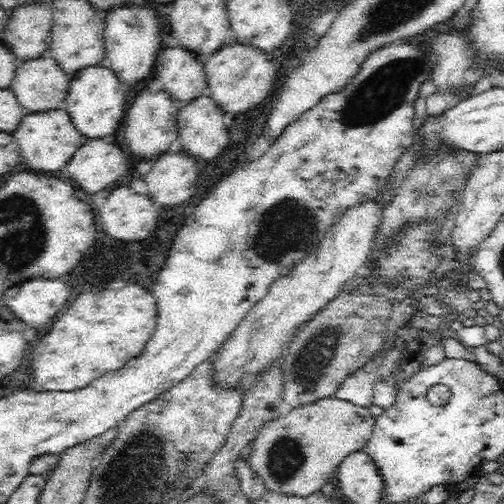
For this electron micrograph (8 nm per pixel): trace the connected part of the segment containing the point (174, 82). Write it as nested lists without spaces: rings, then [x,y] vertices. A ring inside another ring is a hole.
[[[162,44],[157,56],[156,74],[166,82],[168,92],[181,104],[202,93],[211,94],[202,55],[186,46]]]

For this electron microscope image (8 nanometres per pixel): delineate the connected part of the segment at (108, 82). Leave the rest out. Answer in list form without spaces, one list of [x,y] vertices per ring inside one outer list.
[[[101,63],[91,64],[74,72],[63,107],[84,136],[108,136],[122,124],[126,108],[126,88],[116,71]]]

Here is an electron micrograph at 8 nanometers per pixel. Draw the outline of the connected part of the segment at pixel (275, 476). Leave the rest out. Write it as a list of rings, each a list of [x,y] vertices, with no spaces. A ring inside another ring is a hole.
[[[333,394],[308,404],[293,406],[289,413],[264,424],[252,442],[250,466],[266,488],[305,495],[333,479],[335,468],[346,456],[363,451],[375,417],[368,407],[358,406]]]

